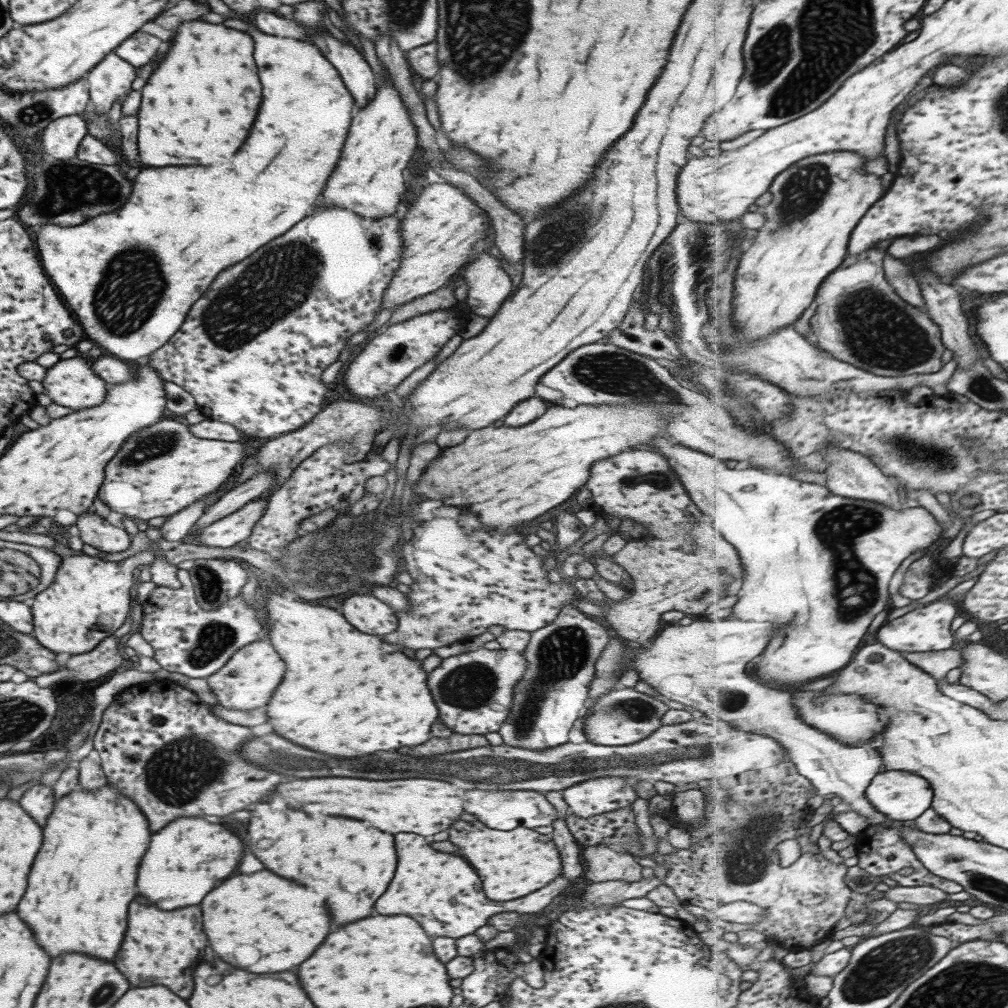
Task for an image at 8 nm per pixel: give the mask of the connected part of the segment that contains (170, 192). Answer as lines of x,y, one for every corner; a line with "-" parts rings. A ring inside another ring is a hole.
259,29
253,30
251,38
255,42
253,60
255,60
257,74
261,80
261,104
259,104
259,112
255,116
255,124
251,124
251,132
247,134
247,140
241,144
241,148
239,148
239,152
235,152
235,156
227,158
223,164
217,164
217,166
203,166
203,170
199,166
195,166
195,168
189,168
189,166
187,168
183,168
183,166
179,166
179,168
177,166
173,166
173,168
145,168
145,170
140,170
131,180
131,194
129,194
127,202
117,209
117,212
111,210
105,214
98,214
77,226
43,224
43,226
36,228
36,249
43,266
43,272
48,276
52,285
56,287
57,294
84,330
85,338
92,340
93,344
99,346
106,355
130,363
132,361
139,362
155,349
162,347
178,331
185,318
183,312
189,310
191,304
207,290
211,280
223,268
243,260
245,256
249,256
251,252
262,247
269,240
281,236
316,207
325,181
339,160
355,104
351,93
345,88
333,65
321,56
321,52
316,47
313,48
311,43
271,36
259,32

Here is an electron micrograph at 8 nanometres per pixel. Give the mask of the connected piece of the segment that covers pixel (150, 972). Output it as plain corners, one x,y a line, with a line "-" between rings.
137,896
127,910
127,930
123,936
123,944
119,946
119,954
115,956
121,960
117,960
115,966
135,988
163,984
179,998
189,998
191,970
199,962
205,946
207,940
201,930
199,906
163,912

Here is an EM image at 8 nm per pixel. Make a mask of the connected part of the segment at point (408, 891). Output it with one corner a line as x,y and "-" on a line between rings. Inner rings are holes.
399,832
395,834
395,852
397,852
397,868
395,874
379,900
375,900
375,910
379,914
405,914
421,924
425,934
445,936
445,938
461,938
473,934
479,926
486,924
487,919
503,912
515,912
521,916
539,914
553,898
569,888
571,881
565,880
562,874
551,880
550,884
531,892
522,898
509,900
507,903
493,903
485,900
481,892
481,882
475,870
463,862
459,856
451,856
445,852
435,852
423,836

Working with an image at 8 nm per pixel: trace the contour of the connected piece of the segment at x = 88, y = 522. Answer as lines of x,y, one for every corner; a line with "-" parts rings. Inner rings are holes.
95,512
76,515
74,525
79,531
79,539
101,552
113,554
123,552
131,544
131,537
123,529
116,528

